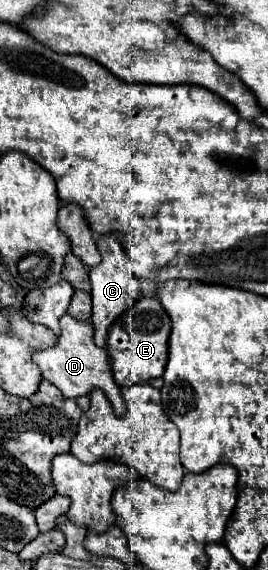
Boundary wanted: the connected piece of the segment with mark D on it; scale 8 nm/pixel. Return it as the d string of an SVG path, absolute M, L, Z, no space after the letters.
M64 315L60 319L60 327L62 327L62 335L58 337L58 345L52 349L38 351L34 355L34 361L38 363L44 379L48 379L52 385L56 385L64 397L82 397L82 395L92 393L94 389L100 389L112 403L114 413L124 415L126 401L124 401L122 389L112 379L112 369L110 369L106 349L100 349L94 343L92 325L88 321L78 321L70 315Z

